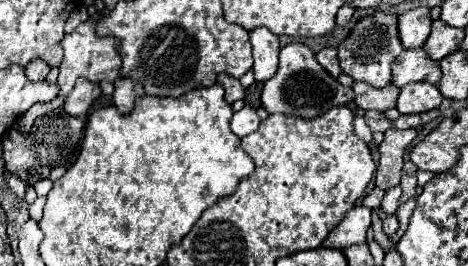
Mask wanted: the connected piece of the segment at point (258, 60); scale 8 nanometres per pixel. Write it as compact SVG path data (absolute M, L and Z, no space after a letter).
M267 28L251 30L251 44L253 44L253 72L255 80L265 82L277 70L277 54L279 54L279 36L271 34Z

